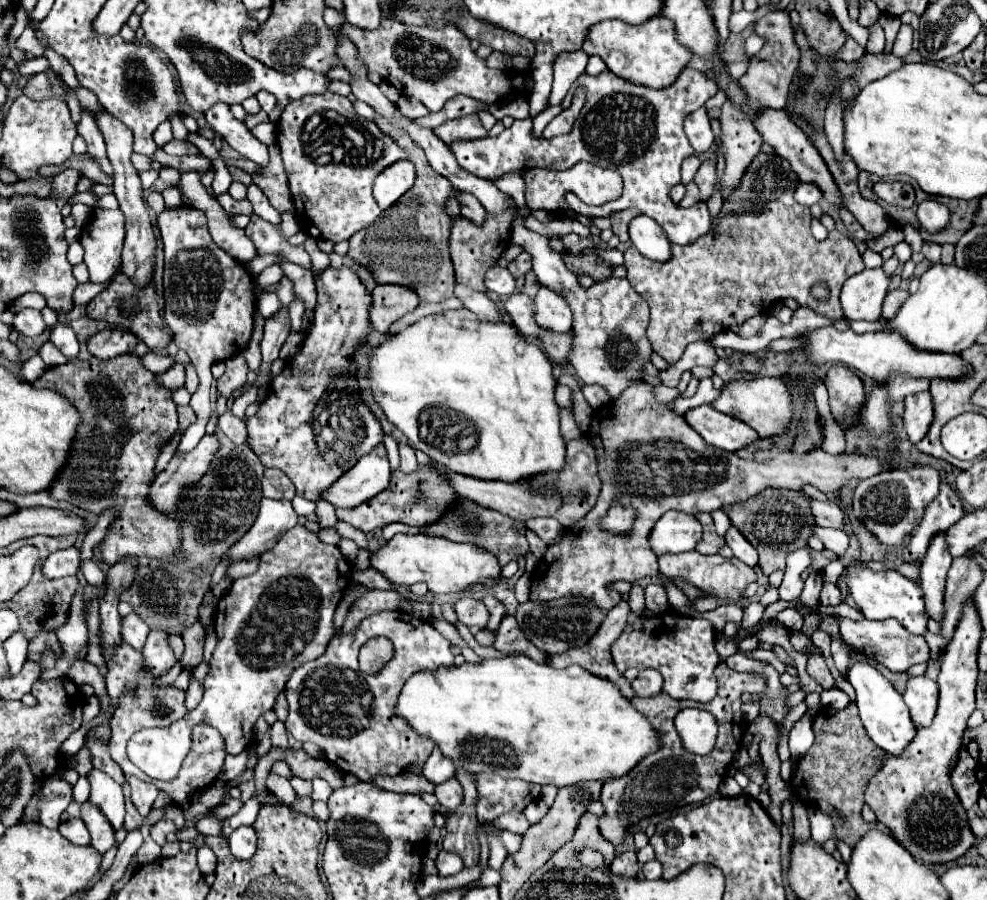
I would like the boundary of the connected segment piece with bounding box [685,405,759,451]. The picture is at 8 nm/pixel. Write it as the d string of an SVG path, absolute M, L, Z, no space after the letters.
M701 405L685 413L687 423L713 447L723 451L739 451L753 445L759 435L737 417L729 417L709 405Z

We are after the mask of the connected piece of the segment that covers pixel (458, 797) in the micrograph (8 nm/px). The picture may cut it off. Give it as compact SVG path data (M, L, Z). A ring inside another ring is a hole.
M451 777L445 783L437 785L435 797L439 799L439 805L443 805L445 809L455 809L463 801L463 787L455 777Z

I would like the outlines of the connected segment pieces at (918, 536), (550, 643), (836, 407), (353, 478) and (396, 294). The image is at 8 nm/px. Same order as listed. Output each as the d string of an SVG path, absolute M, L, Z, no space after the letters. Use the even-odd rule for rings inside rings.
M941 483L939 495L929 503L921 517L921 523L913 529L909 543L903 547L903 561L921 565L931 539L939 533L945 533L953 523L957 523L957 519L961 519L961 515L965 513L959 495L949 485Z
M563 597L557 601L527 601L517 607L515 619L521 623L521 631L525 631L525 637L537 645L537 649L547 653L563 653L571 647L585 645L601 625L605 613L593 603L583 597Z
M839 365L829 369L825 387L829 391L829 405L835 421L853 421L859 415L865 401L863 381L855 375L855 371L849 371L849 367Z
M379 443L369 455L363 455L357 461L357 467L351 467L321 499L333 507L357 507L369 501L373 495L381 493L389 483L389 461L385 445Z
M377 285L373 289L371 323L379 333L387 333L391 323L411 313L419 303L417 293L403 285Z

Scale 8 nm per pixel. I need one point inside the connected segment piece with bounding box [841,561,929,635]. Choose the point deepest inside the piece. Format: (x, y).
(888, 595)

